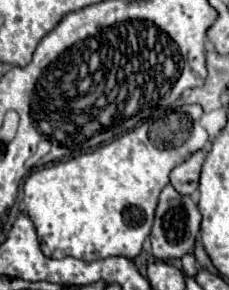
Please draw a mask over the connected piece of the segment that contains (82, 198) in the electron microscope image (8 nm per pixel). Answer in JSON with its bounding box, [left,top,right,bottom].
[22,105,210,261]

